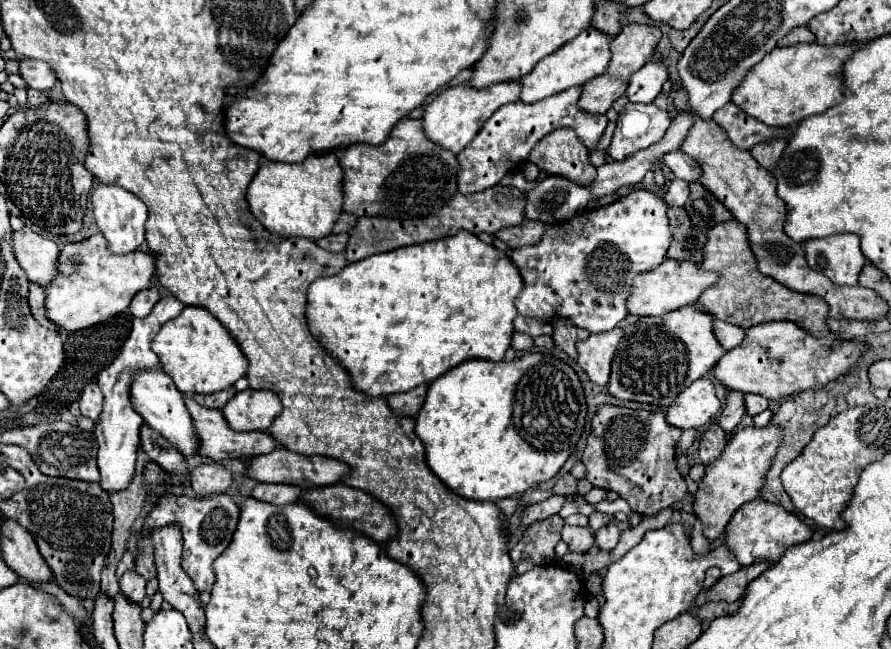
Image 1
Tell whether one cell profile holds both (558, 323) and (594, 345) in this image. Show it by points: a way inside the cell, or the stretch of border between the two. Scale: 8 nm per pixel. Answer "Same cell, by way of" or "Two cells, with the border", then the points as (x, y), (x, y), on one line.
Two cells, with the border (576, 359), (578, 358), (578, 352), (576, 349), (578, 341), (588, 338), (590, 336), (590, 333)

